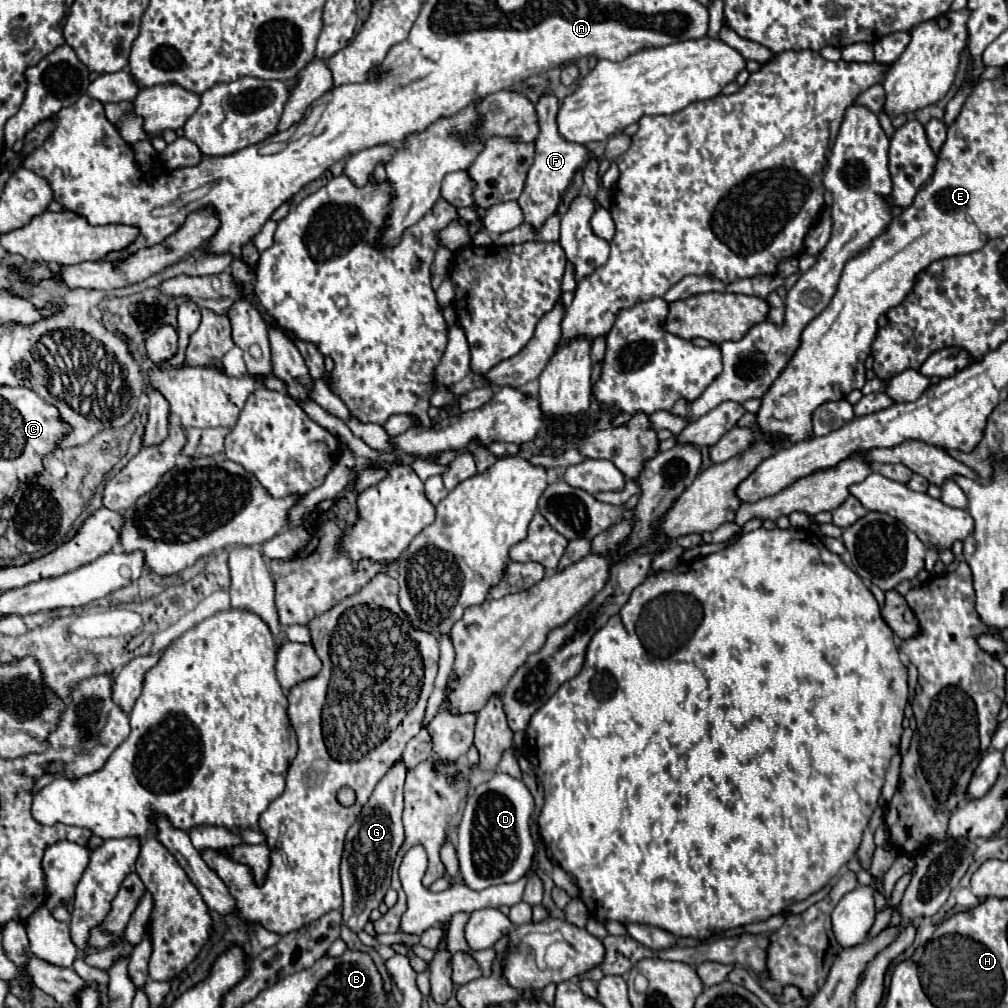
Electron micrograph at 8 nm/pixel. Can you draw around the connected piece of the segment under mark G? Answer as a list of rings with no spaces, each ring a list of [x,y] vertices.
[[[395,762],[389,772],[375,786],[369,802],[363,806],[357,822],[349,828],[345,838],[345,850],[341,860],[341,884],[343,884],[343,922],[353,932],[359,932],[369,922],[369,914],[383,902],[391,884],[393,858],[403,844],[403,782],[405,764]]]

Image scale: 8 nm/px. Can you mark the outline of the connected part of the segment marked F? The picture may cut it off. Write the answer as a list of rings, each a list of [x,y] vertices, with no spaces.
[[[543,96],[537,104],[537,118],[539,118],[539,136],[535,140],[535,162],[529,168],[527,174],[527,184],[523,194],[519,196],[519,206],[523,210],[525,222],[533,224],[535,228],[543,226],[545,220],[557,212],[559,202],[561,202],[561,194],[567,190],[573,174],[577,172],[577,168],[583,166],[585,160],[589,160],[589,152],[585,146],[575,144],[575,142],[567,142],[557,128],[557,110],[559,110],[559,100],[555,96]]]

